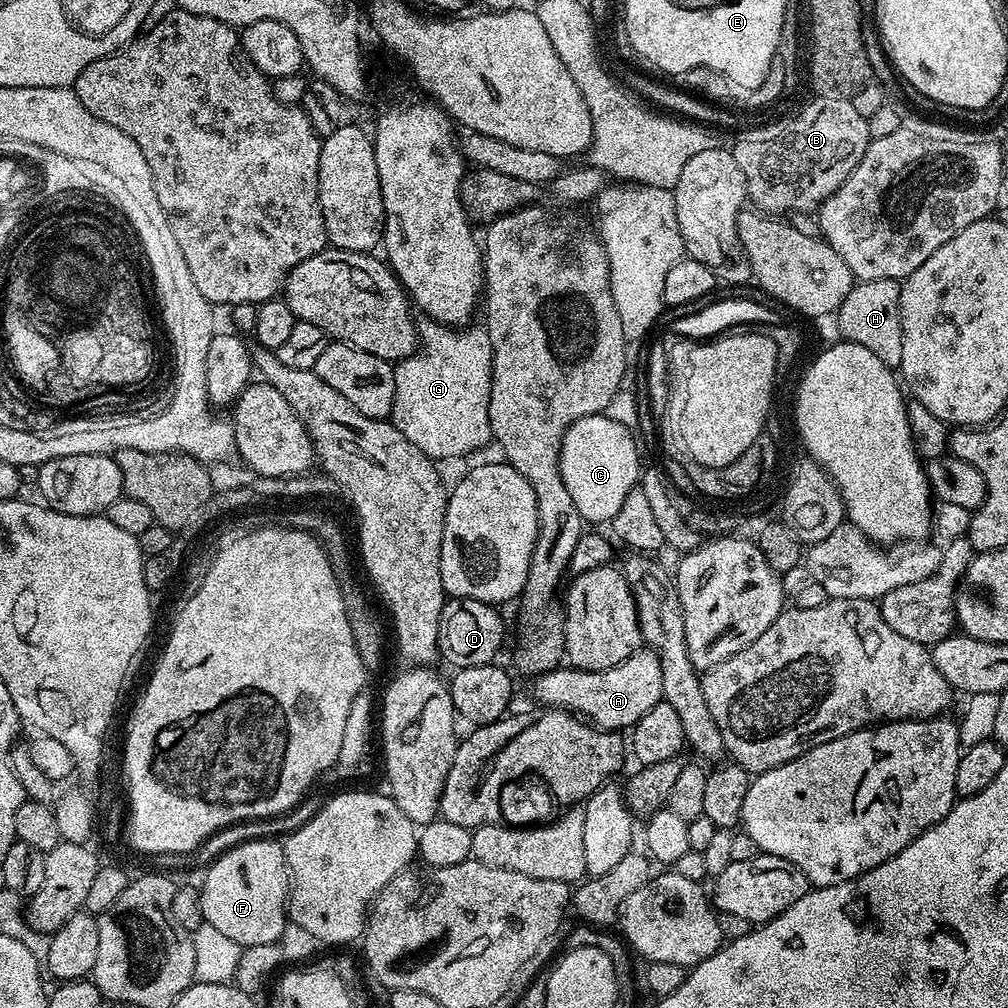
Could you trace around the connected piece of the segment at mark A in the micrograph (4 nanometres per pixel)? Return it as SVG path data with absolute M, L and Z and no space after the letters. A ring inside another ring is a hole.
M641 646L626 662L610 666L610 670L582 670L561 666L552 672L544 672L531 681L532 696L537 705L564 708L574 712L587 723L605 730L631 730L637 722L664 698L662 694L662 662L658 654L647 646Z

